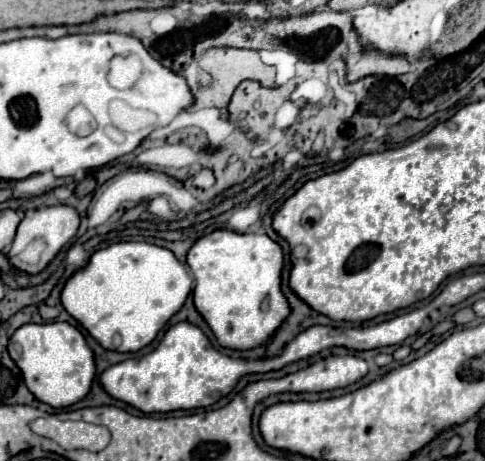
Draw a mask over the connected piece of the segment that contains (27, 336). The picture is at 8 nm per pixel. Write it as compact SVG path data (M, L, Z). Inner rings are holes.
M69 322L51 324L25 324L9 342L9 354L23 370L23 380L37 400L51 408L67 408L83 400L95 378L95 354L89 348L85 336Z

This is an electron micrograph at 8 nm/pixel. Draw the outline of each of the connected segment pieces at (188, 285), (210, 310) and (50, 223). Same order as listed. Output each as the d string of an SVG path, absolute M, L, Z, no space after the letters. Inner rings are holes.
M123 241L111 244L109 248L97 250L89 264L77 270L65 284L61 292L61 302L65 310L107 350L117 352L137 352L149 346L167 320L181 310L189 292L193 288L193 278L183 262L167 248L147 244L146 241Z
M215 230L193 244L187 254L187 264L195 278L193 302L223 348L257 348L269 342L287 320L291 306L281 288L283 260L283 248L267 234Z
M61 204L61 206L47 206L47 208L27 210L23 220L17 226L17 234L13 238L7 260L11 262L13 268L17 268L21 272L39 274L61 252L61 248L77 234L77 228L79 228L79 214L71 206Z

